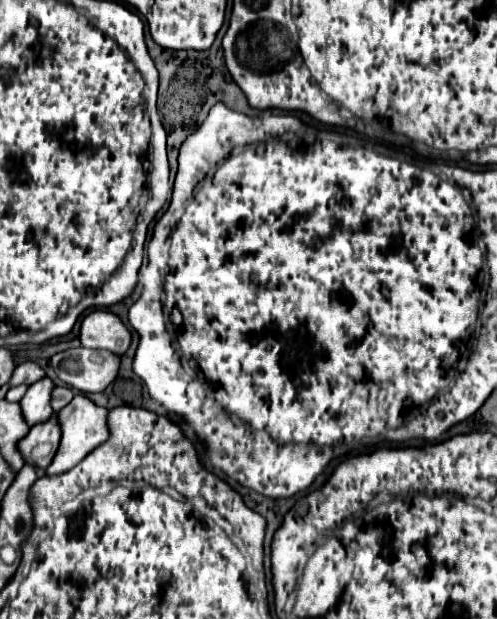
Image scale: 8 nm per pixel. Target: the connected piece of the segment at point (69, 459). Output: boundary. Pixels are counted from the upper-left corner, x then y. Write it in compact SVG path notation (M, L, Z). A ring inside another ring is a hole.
M77 394L61 412L57 412L57 418L61 422L61 444L59 450L53 458L53 462L47 468L47 474L63 474L67 470L71 470L75 464L79 464L89 452L91 448L101 446L107 438L109 438L109 426L107 426L107 408L101 408L97 404L93 404L87 396Z

